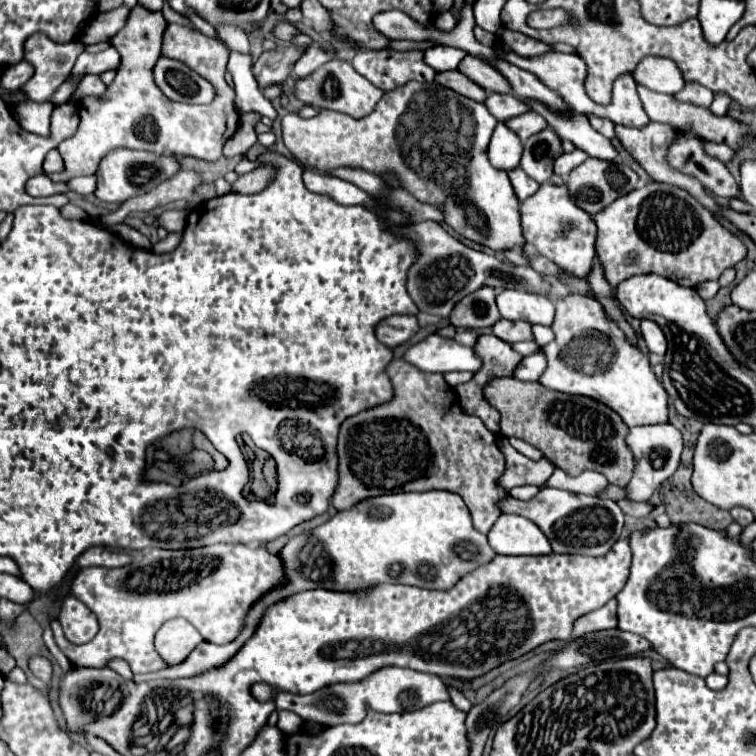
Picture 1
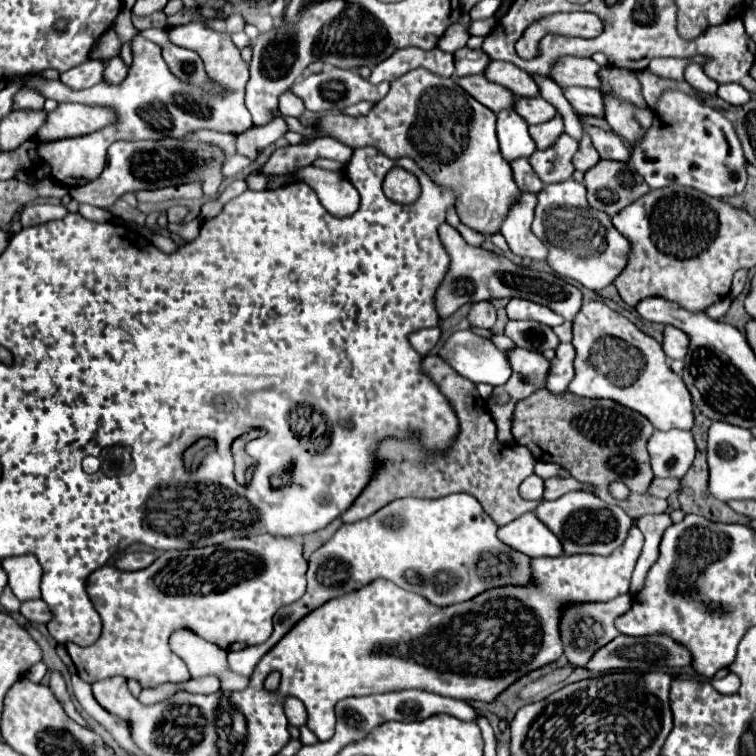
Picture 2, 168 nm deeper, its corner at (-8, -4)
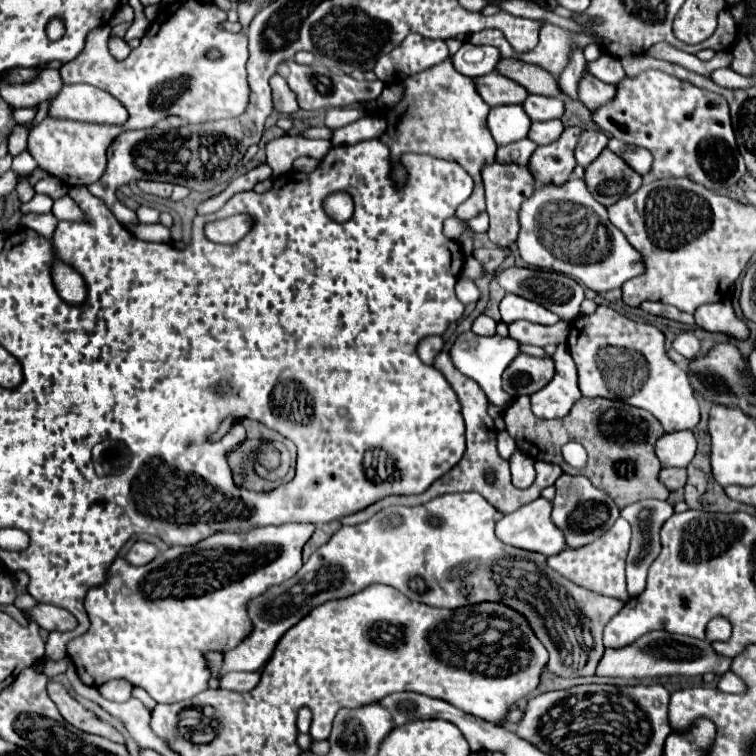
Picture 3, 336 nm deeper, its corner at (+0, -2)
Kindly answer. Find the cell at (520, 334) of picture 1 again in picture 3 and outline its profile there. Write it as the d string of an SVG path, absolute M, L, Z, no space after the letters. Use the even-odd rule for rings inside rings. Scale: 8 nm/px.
M516 320L516 322L508 324L508 332L510 332L510 338L514 338L518 342L542 348L546 344L566 342L568 324L558 322L558 324L552 324L552 326L542 326L542 324L534 324L534 322L528 322L528 320Z

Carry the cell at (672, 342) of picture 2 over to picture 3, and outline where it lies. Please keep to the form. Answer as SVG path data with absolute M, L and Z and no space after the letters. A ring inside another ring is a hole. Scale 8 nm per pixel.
M680 332L680 334L676 334L676 338L674 338L674 342L672 342L672 348L676 350L676 352L680 352L684 358L696 358L698 354L702 354L702 350L700 350L700 342L698 342L698 338L692 334L692 332Z

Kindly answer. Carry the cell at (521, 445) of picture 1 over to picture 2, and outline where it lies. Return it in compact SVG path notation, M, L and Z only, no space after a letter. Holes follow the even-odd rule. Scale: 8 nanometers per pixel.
M428 354L422 362L426 374L438 384L442 394L452 402L458 420L460 420L460 434L452 446L452 450L446 456L426 456L420 452L420 446L412 440L384 440L380 446L380 454L384 458L384 464L380 466L378 474L372 478L368 488L358 496L358 500L342 514L344 522L358 522L392 500L398 498L442 498L446 494L454 492L466 492L472 494L484 510L496 520L498 526L504 526L518 516L530 512L540 504L540 500L522 500L519 494L520 484L534 473L537 460L524 446L515 445L508 448L506 444L500 444L496 438L496 424L486 412L486 402L480 398L476 384L468 378L462 378L456 370L452 370L444 360L440 360L438 354Z

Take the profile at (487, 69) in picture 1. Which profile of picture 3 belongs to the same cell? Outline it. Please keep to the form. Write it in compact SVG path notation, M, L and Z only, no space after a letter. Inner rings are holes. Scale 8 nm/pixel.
M500 60L496 66L496 72L502 76L508 76L516 84L528 90L528 94L540 94L540 96L558 96L560 90L556 90L556 78L544 74L538 66L524 64L520 60Z

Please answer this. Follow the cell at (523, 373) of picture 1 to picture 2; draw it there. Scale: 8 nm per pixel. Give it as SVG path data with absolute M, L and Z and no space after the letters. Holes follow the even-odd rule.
M560 344L556 348L556 356L552 360L548 378L546 378L546 388L552 394L564 394L568 392L568 384L572 382L574 368L572 368L572 358L574 358L574 348L572 344Z

